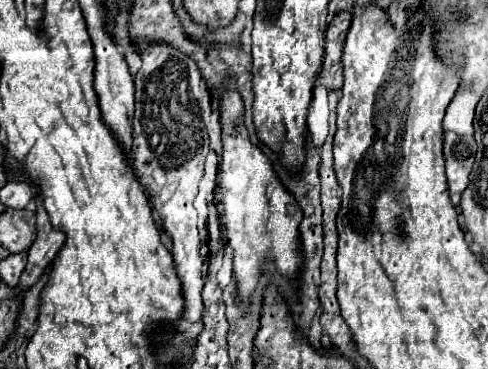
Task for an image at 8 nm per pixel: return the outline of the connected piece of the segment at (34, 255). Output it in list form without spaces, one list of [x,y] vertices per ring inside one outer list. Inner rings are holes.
[[[44,206],[36,208],[36,228],[38,228],[38,238],[32,244],[32,248],[28,250],[28,264],[22,274],[20,286],[18,286],[20,290],[30,288],[42,276],[44,268],[56,258],[56,254],[60,252],[60,248],[66,240],[64,232],[50,224],[50,218],[48,218]]]

